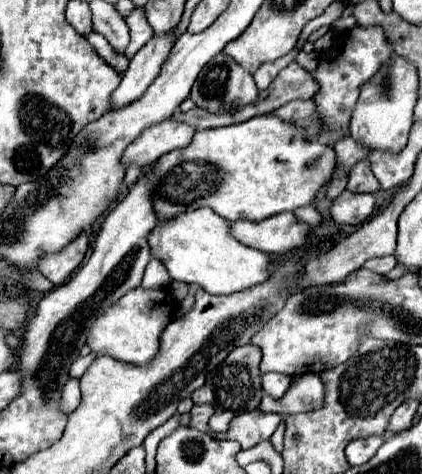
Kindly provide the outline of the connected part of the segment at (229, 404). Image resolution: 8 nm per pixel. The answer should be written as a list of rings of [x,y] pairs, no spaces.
[[[255,344],[239,346],[207,376],[207,382],[191,394],[195,404],[209,404],[215,408],[215,414],[209,420],[209,428],[213,432],[227,432],[227,426],[235,418],[235,414],[259,408],[259,402],[263,398],[259,362],[261,362],[261,350]]]

